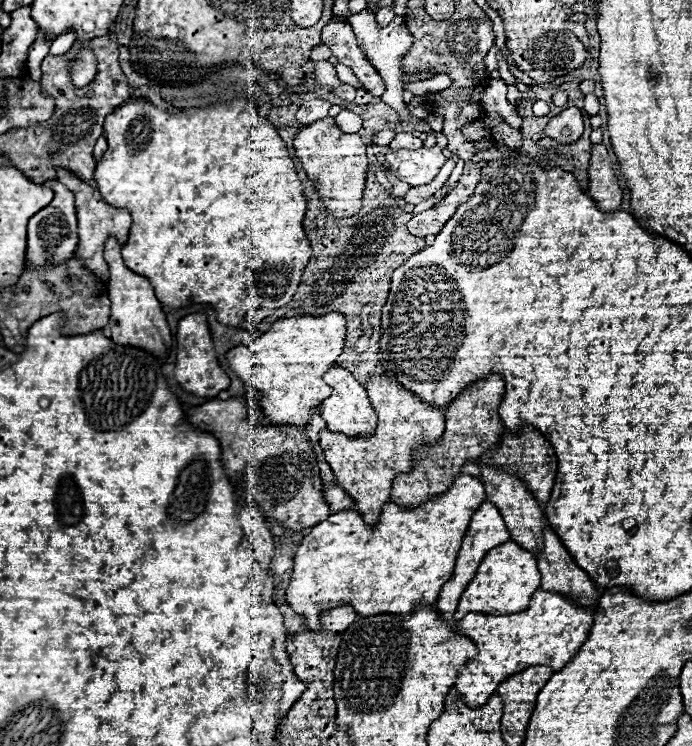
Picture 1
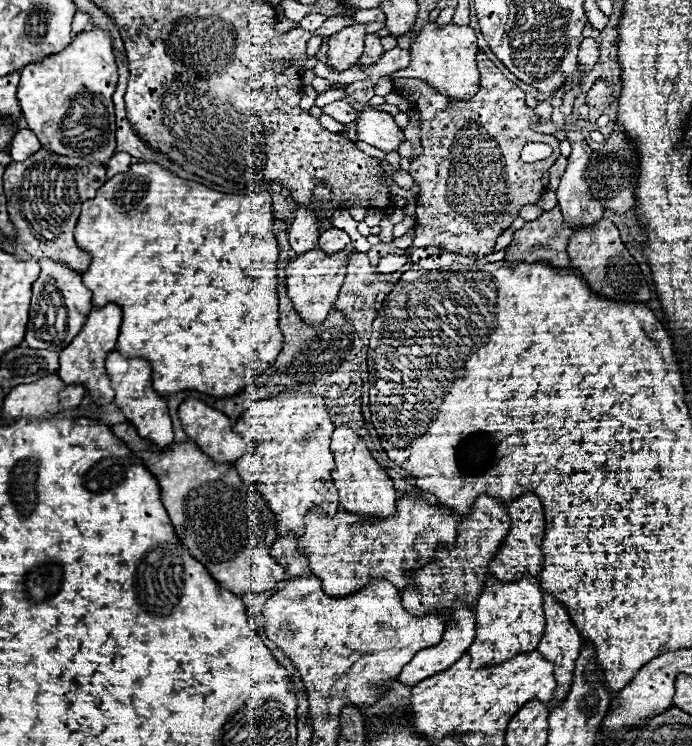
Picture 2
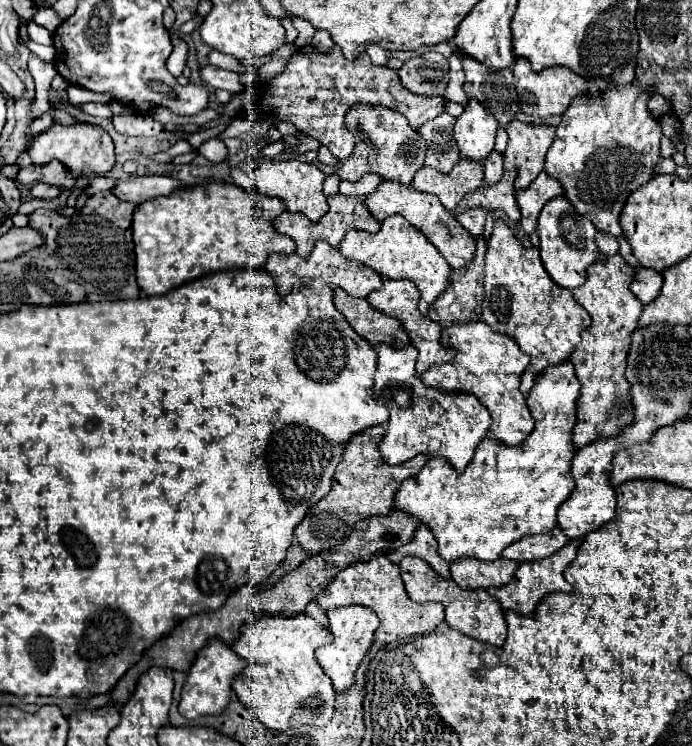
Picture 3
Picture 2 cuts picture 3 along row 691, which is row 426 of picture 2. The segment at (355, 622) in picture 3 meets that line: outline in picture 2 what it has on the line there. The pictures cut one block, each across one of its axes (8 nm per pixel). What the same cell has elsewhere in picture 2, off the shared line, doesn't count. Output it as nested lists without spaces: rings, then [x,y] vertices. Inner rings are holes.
[[[336,426],[332,430],[332,454],[336,468],[332,470],[332,480],[340,492],[340,506],[346,512],[360,512],[366,516],[392,516],[396,512],[396,490],[392,478],[374,460],[366,442],[346,426]]]

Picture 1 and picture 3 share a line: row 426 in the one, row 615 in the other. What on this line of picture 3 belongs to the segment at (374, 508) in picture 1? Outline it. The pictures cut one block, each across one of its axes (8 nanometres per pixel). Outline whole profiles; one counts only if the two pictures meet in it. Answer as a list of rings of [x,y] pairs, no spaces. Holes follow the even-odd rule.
[[[378,554],[366,562],[356,562],[344,570],[340,570],[340,574],[336,574],[336,578],[330,582],[328,588],[324,588],[324,592],[316,598],[316,602],[320,604],[322,612],[328,612],[332,608],[340,608],[340,606],[366,606],[370,610],[376,612],[376,616],[380,618],[380,628],[376,630],[376,642],[378,644],[402,644],[406,640],[424,636],[434,632],[442,622],[444,622],[444,606],[442,604],[416,604],[408,598],[398,566],[392,566],[392,562],[384,556]]]

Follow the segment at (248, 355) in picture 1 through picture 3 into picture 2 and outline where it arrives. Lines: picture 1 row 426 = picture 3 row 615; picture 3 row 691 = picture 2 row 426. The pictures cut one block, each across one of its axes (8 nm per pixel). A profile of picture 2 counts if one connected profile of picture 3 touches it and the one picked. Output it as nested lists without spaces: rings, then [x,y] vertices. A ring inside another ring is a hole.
[[[280,392],[272,398],[256,400],[234,424],[236,432],[256,440],[256,450],[236,462],[240,476],[256,486],[276,516],[278,536],[292,532],[302,536],[304,516],[312,506],[324,508],[330,516],[338,510],[338,490],[330,482],[334,456],[330,452],[330,434],[334,424],[324,398],[302,392]]]

